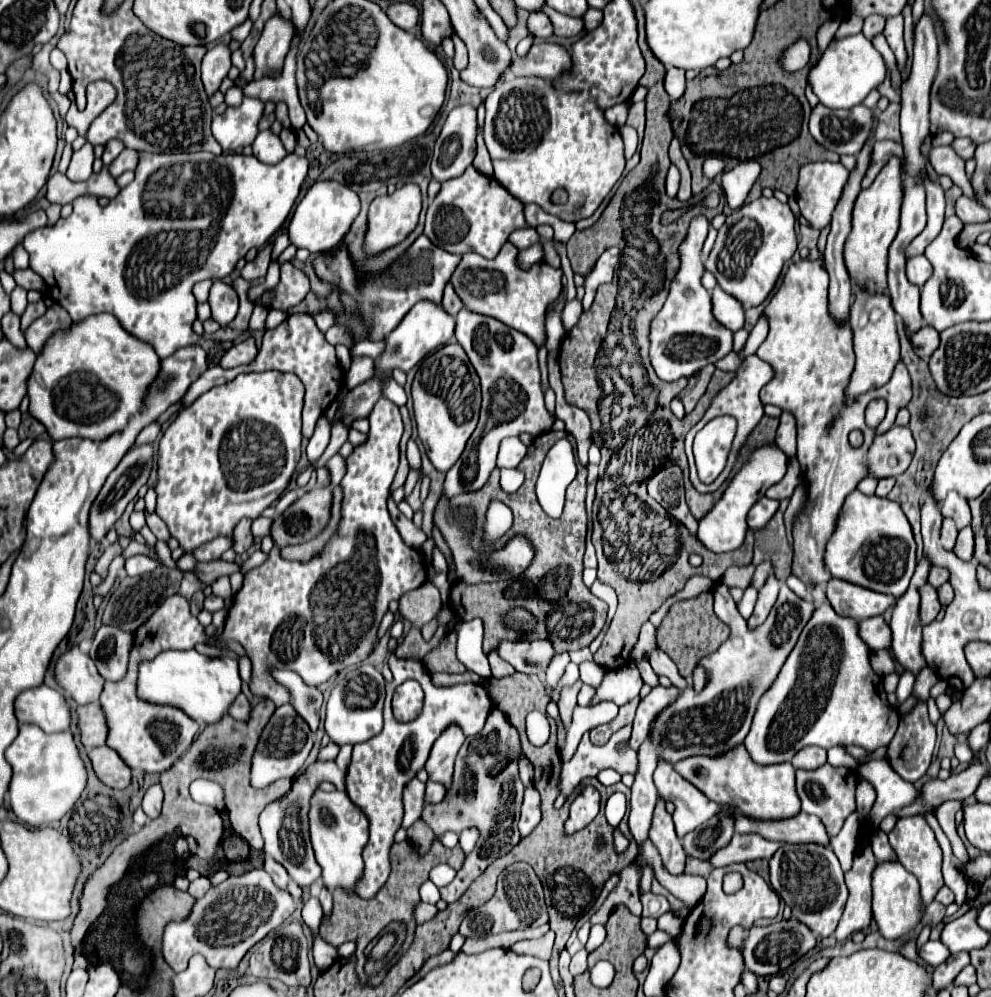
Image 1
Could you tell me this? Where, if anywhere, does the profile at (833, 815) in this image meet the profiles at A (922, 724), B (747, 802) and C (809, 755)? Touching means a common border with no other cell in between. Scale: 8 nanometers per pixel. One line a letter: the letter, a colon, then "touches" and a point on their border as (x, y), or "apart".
A: apart
B: touches (796, 791)
C: touches (812, 770)

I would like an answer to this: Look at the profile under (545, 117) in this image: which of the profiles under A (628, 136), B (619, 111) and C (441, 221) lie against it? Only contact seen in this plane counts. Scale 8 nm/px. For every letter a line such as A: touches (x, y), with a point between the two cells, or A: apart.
A: touches (623, 143)
B: touches (608, 120)
C: touches (508, 190)

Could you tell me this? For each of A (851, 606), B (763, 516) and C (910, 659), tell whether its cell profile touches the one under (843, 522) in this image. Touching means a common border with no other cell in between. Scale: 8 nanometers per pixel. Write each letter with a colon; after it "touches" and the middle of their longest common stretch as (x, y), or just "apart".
A: touches (864, 587)
B: apart
C: touches (909, 581)

